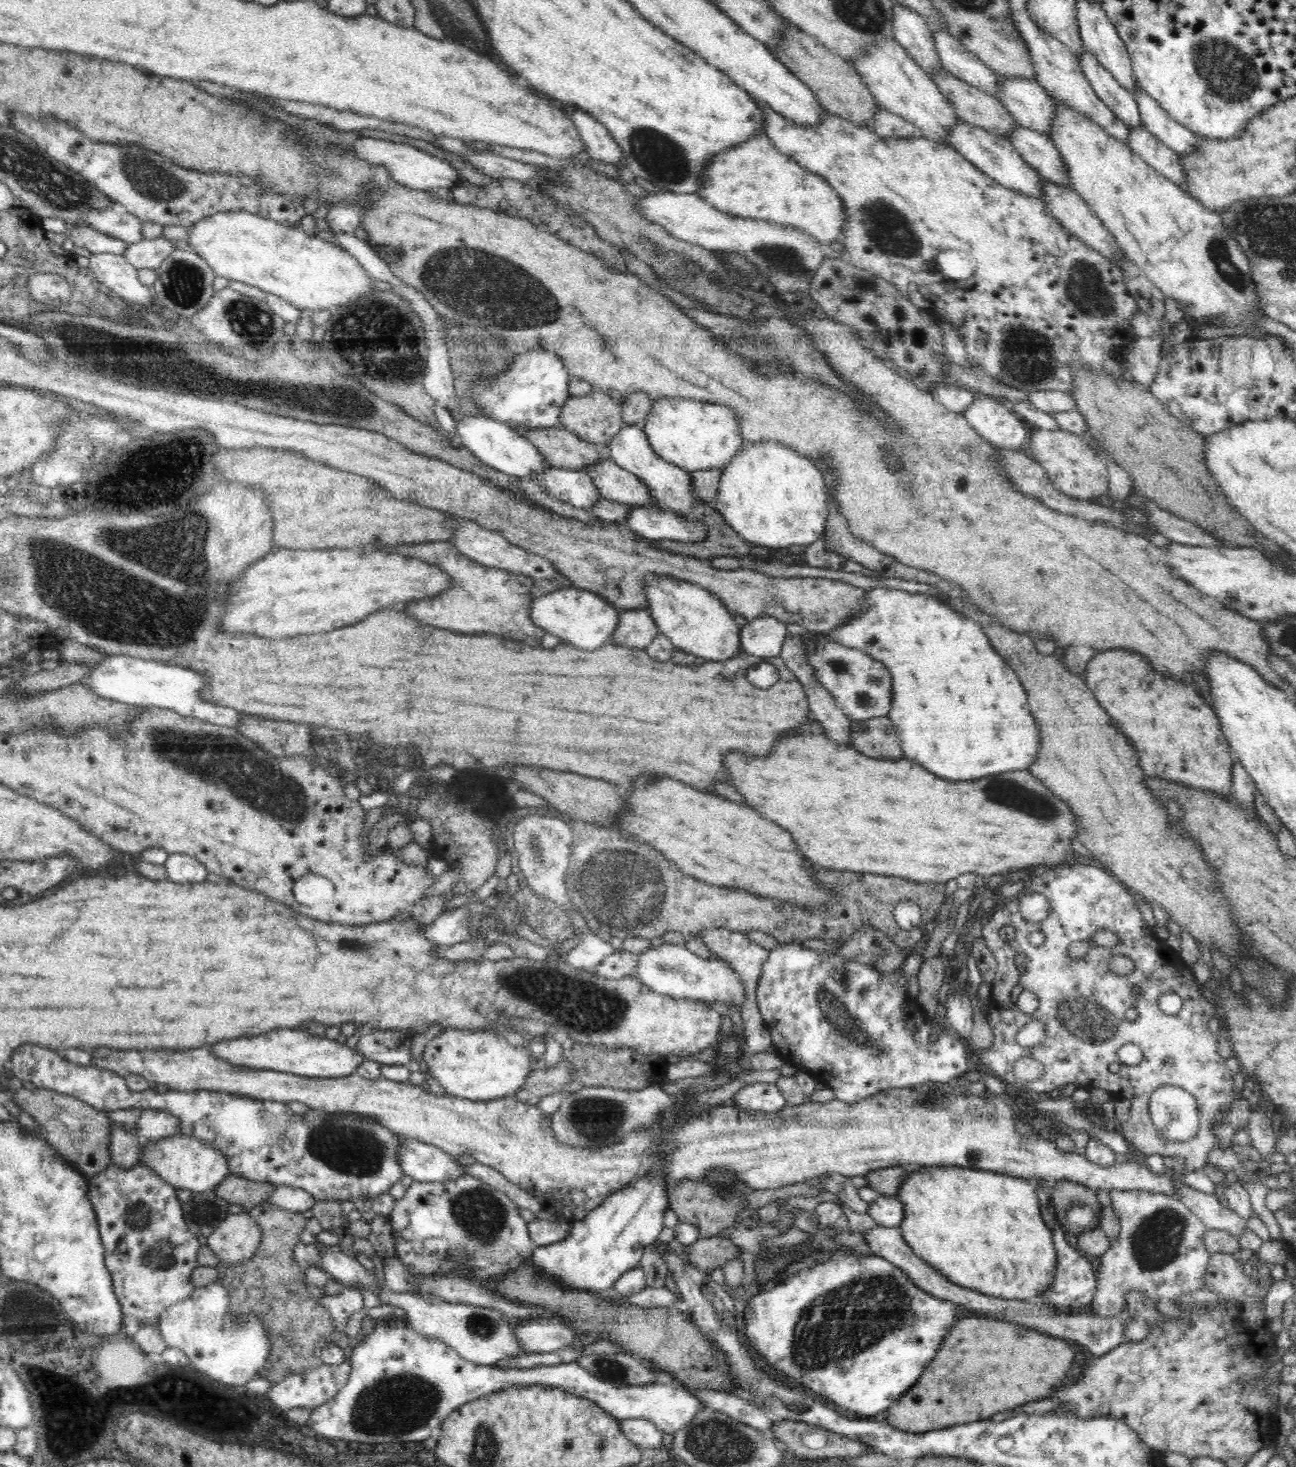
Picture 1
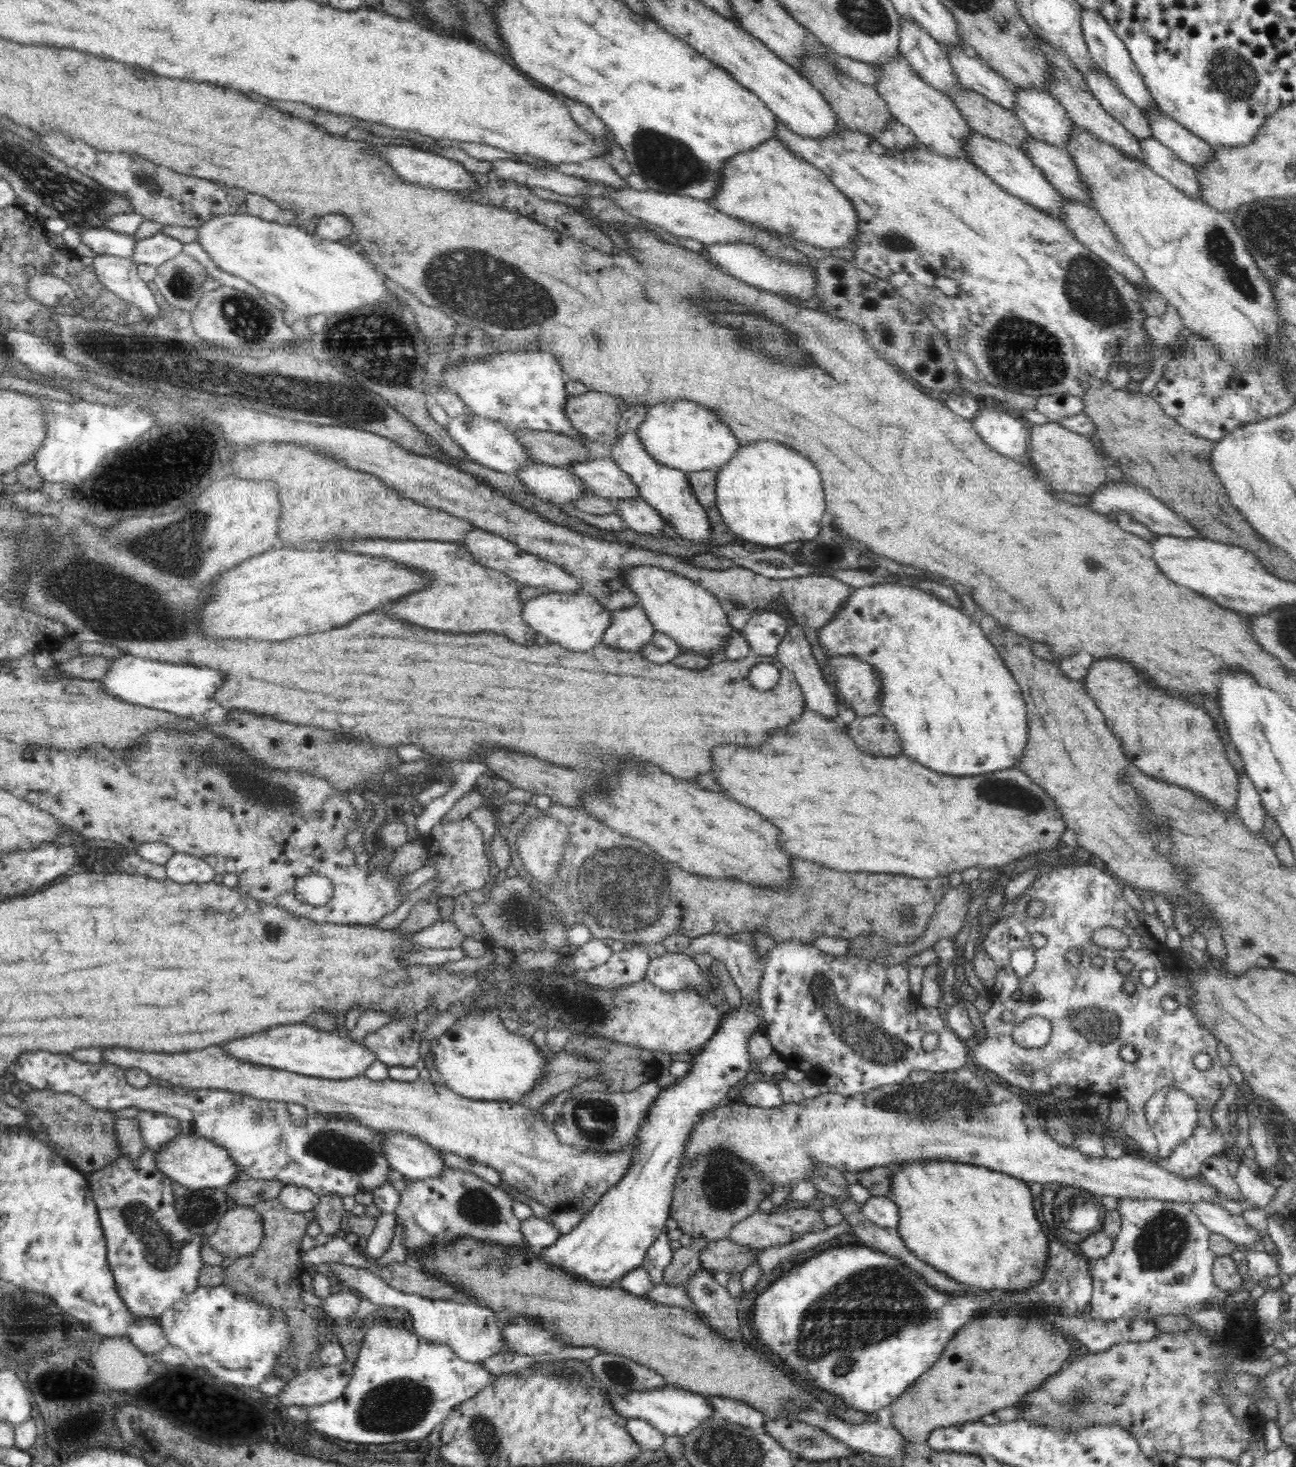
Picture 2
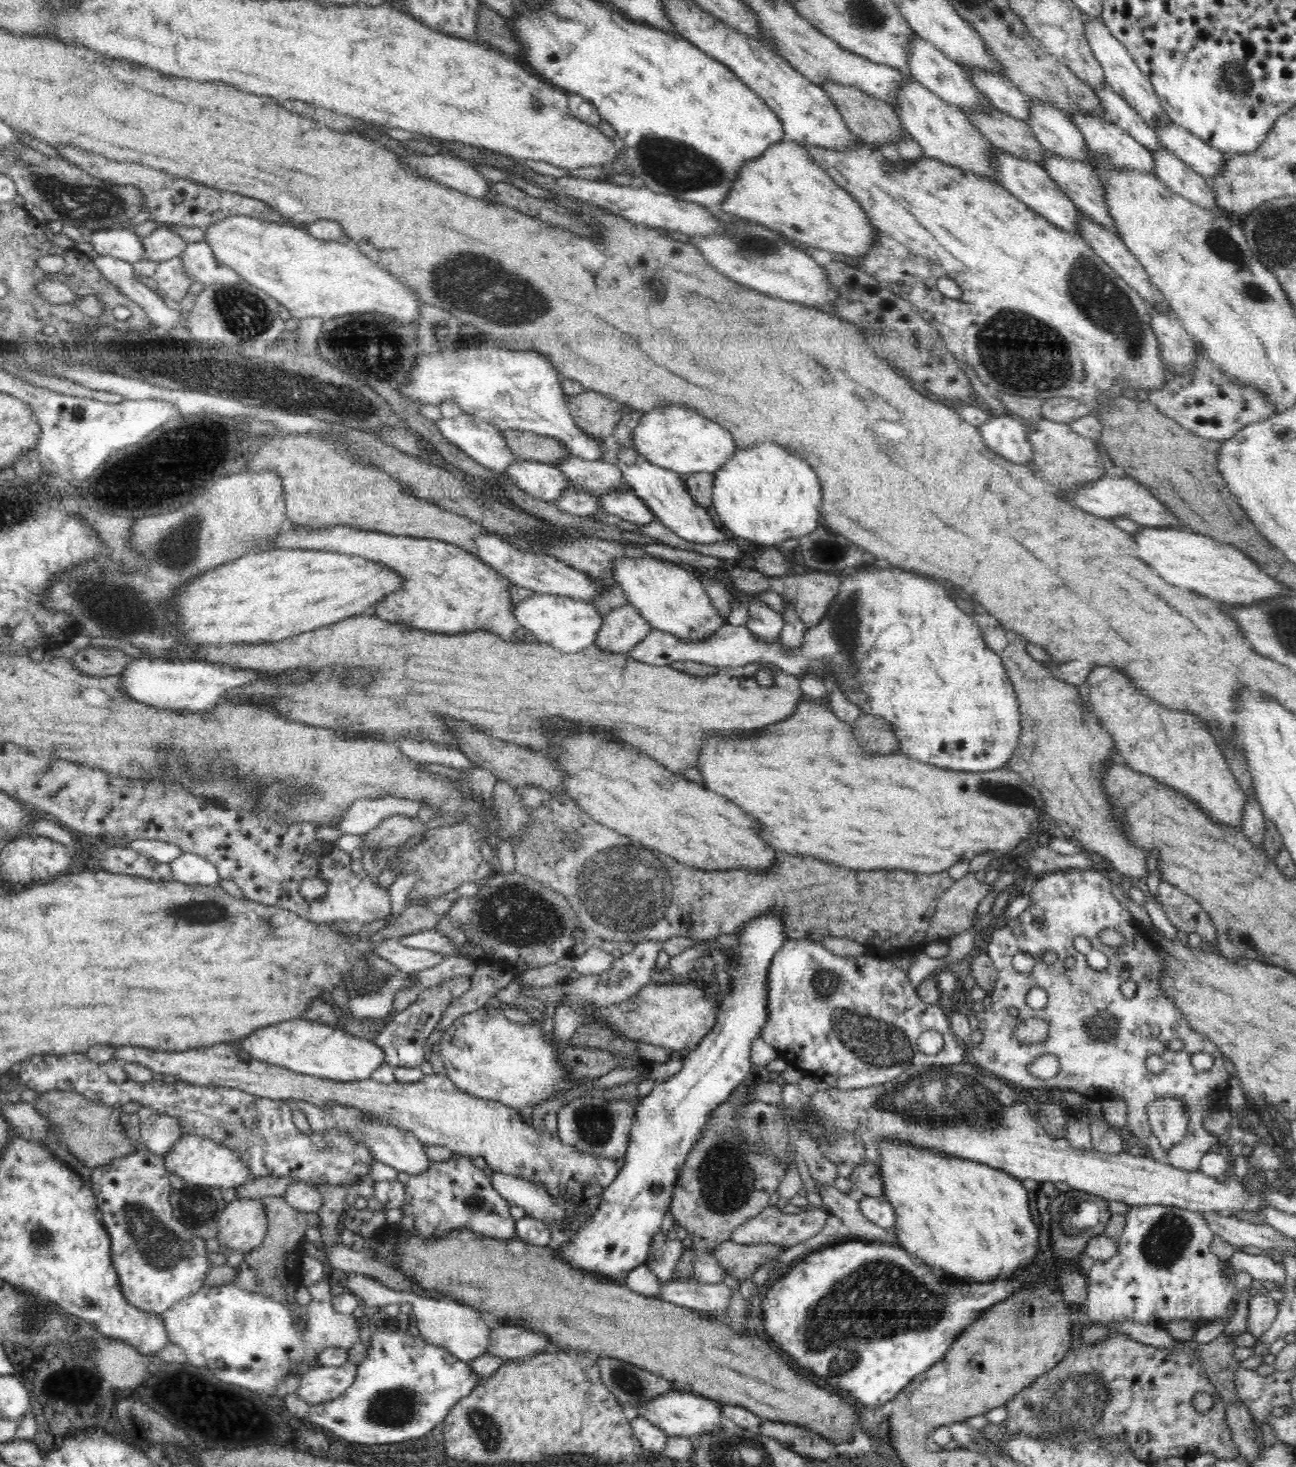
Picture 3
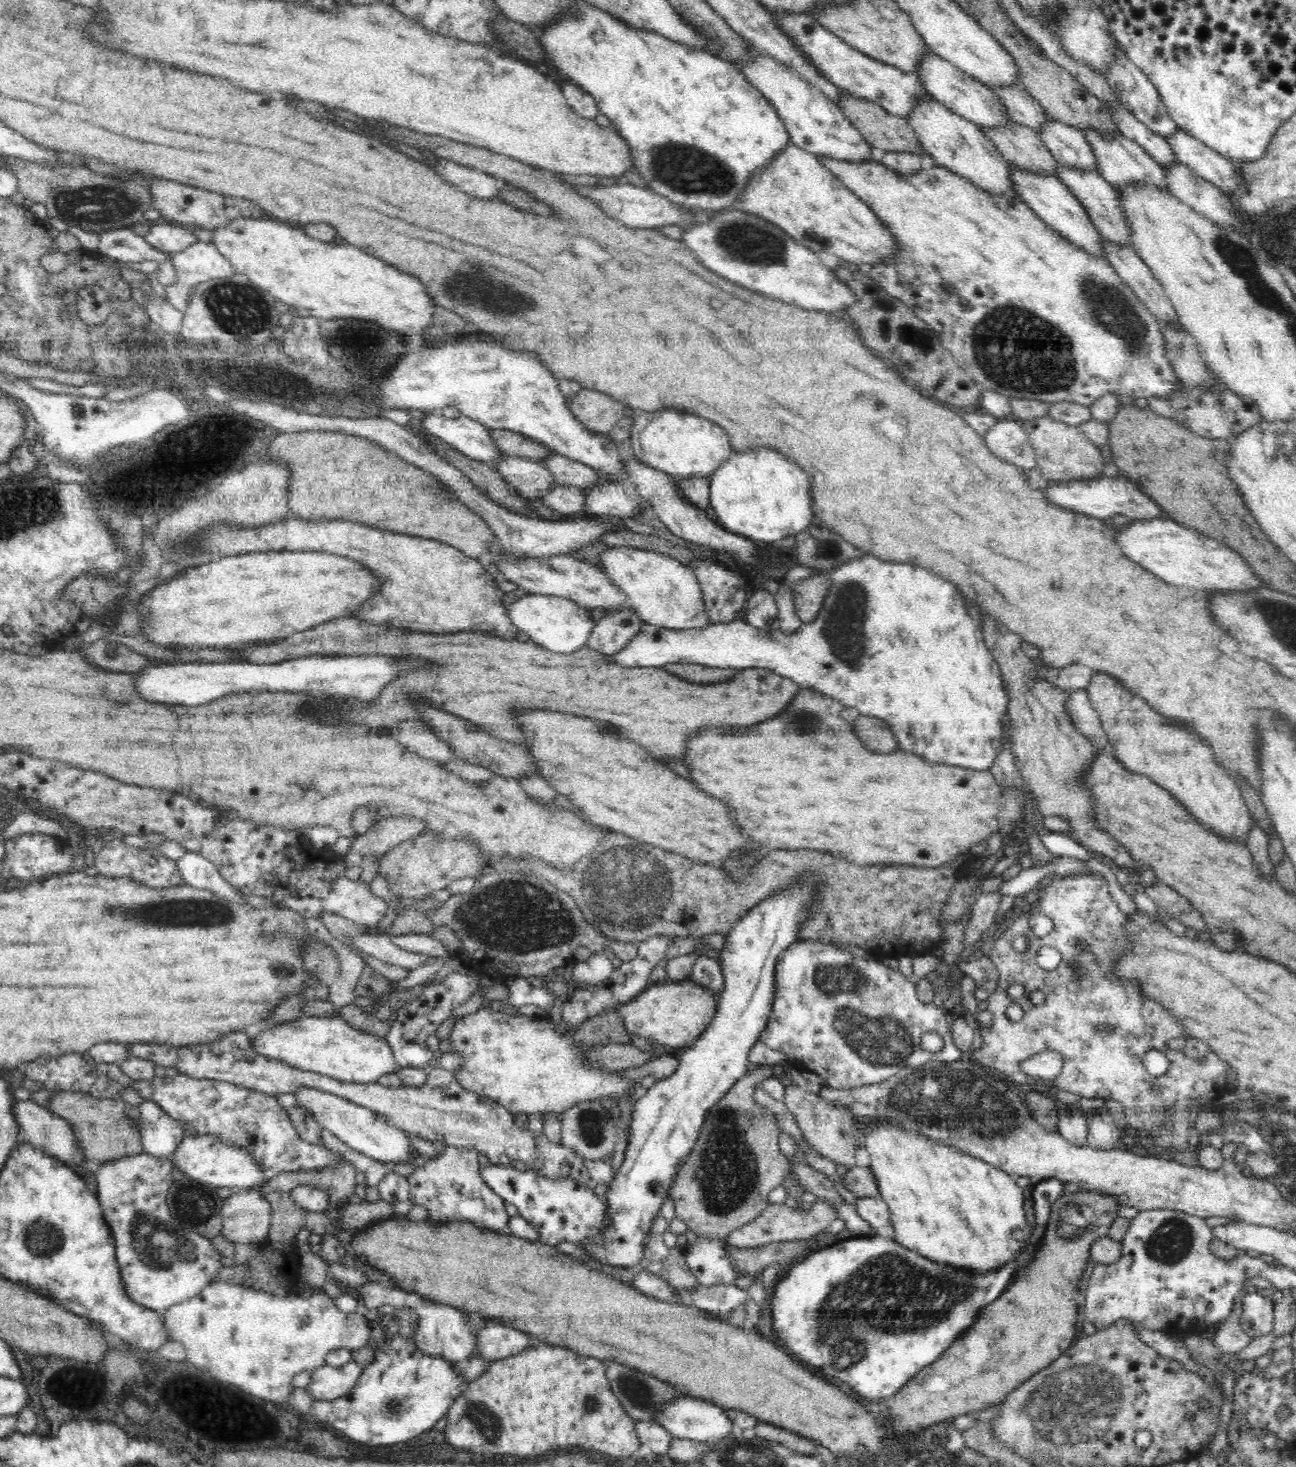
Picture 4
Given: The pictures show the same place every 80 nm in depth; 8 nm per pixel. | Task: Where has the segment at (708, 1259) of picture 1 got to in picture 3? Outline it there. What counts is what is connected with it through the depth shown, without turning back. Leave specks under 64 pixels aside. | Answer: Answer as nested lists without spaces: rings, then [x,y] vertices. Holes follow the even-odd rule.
[[[728,1240],[714,1249],[714,1257],[720,1261],[726,1274],[741,1282],[753,1277],[762,1264],[778,1258],[785,1249],[780,1245],[742,1245]]]

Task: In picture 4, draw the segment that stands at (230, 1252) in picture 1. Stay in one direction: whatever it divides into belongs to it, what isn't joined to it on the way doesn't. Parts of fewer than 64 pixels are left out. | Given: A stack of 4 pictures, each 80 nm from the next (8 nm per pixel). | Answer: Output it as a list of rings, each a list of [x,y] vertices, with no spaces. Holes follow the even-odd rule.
[[[256,1189],[232,1194],[221,1208],[221,1235],[230,1242],[262,1243],[271,1228],[271,1206]]]

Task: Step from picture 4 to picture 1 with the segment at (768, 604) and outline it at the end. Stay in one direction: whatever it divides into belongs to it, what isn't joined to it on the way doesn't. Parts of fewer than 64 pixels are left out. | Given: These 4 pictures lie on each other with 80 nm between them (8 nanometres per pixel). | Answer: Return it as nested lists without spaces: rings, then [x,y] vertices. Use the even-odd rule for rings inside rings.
[[[758,617],[741,628],[741,650],[764,659],[778,657],[785,638],[787,624],[774,617]]]

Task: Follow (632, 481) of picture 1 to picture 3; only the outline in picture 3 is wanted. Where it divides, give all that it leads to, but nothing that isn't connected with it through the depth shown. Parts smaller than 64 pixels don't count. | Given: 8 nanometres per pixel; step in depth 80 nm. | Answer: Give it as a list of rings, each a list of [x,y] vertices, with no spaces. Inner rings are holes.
[[[570,456],[554,465],[566,477],[568,486],[573,490],[587,491],[597,497],[612,489],[629,489],[617,464]]]

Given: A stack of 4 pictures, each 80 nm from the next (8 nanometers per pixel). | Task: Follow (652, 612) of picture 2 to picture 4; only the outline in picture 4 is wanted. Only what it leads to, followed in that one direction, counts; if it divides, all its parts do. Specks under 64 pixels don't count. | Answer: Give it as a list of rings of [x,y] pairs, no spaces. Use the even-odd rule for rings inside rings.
[[[611,546],[599,556],[603,570],[611,581],[628,596],[630,608],[644,623],[686,630],[711,625],[702,602],[702,591],[696,577],[687,565],[658,551]]]

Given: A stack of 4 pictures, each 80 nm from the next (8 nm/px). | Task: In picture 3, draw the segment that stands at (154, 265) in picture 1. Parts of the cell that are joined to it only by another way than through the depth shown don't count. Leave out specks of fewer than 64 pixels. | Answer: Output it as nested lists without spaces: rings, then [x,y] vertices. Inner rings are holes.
[[[159,226],[148,236],[141,238],[144,251],[146,251],[146,260],[161,264],[171,258],[179,257],[188,242],[168,230],[167,226]]]

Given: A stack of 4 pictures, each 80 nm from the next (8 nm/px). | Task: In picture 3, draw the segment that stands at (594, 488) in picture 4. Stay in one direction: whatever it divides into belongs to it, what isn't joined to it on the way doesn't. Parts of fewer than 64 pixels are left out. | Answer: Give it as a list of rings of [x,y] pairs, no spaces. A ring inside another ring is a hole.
[[[612,489],[597,498],[601,512],[616,514],[636,525],[645,525],[656,519],[649,506],[630,489]]]

